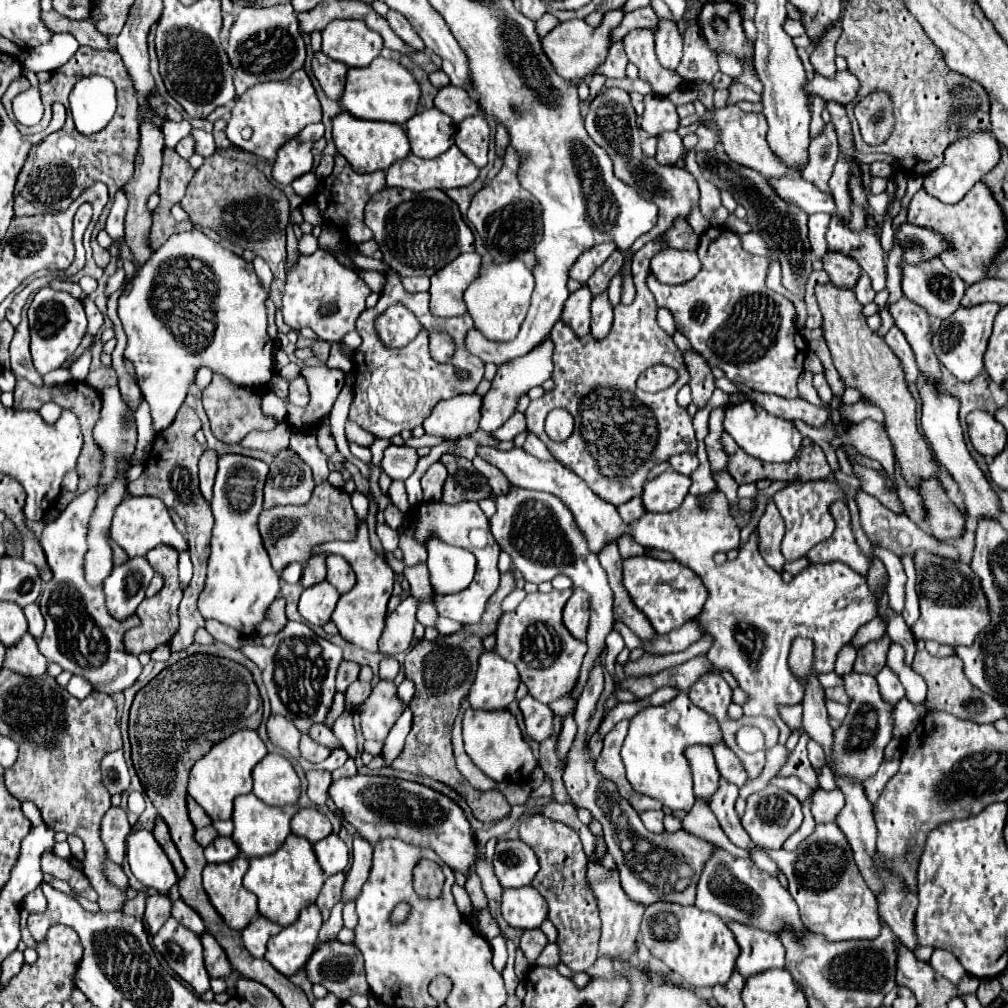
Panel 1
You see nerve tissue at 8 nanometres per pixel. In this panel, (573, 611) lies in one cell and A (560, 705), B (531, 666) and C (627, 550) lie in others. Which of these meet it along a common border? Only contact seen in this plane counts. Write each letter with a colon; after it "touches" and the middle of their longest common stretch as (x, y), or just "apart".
A: apart
B: touches (564, 621)
C: apart

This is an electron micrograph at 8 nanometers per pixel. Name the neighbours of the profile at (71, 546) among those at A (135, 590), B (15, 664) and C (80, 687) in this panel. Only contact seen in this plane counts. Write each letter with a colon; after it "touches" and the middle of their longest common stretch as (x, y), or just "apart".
A: touches (109, 610)
B: touches (42, 654)
C: touches (85, 679)

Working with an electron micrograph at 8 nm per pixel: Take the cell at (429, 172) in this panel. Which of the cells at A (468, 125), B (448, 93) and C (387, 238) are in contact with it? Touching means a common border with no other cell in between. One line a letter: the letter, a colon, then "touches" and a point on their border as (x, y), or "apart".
A: touches (466, 156)
B: apart
C: touches (415, 191)

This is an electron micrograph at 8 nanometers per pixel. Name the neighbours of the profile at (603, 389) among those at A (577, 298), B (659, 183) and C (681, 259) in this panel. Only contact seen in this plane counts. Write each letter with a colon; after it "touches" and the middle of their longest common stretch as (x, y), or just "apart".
A: touches (572, 329)
B: touches (642, 246)
C: touches (652, 257)

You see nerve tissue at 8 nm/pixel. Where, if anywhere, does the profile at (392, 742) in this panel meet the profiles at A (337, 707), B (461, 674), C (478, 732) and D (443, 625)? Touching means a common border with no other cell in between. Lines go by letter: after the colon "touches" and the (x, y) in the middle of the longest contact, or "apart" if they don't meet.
A: apart
B: touches (406, 736)
C: apart
D: apart

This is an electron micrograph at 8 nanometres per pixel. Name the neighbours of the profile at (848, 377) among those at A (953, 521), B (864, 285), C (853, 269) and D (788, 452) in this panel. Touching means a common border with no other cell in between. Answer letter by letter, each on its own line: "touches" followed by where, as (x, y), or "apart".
A: touches (926, 479)
B: touches (856, 298)
C: touches (840, 288)
D: apart

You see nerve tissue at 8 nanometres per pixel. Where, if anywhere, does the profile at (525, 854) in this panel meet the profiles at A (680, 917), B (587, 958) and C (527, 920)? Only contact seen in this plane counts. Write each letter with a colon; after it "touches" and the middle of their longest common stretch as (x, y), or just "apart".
A: apart
B: touches (534, 854)
C: touches (517, 887)

